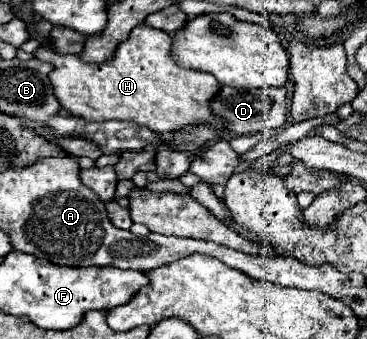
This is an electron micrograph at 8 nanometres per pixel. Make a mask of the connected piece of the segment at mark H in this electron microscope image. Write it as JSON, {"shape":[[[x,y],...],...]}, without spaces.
{"shape":[[[148,24],[132,28],[126,42],[118,44],[114,56],[106,62],[82,62],[78,54],[58,54],[48,40],[42,40],[34,58],[54,64],[50,82],[58,102],[84,120],[106,122],[124,120],[150,128],[156,134],[172,134],[190,124],[212,124],[216,130],[224,130],[220,120],[214,120],[208,102],[218,92],[218,80],[212,74],[180,68],[172,58],[172,36],[162,30],[154,30]]]}

